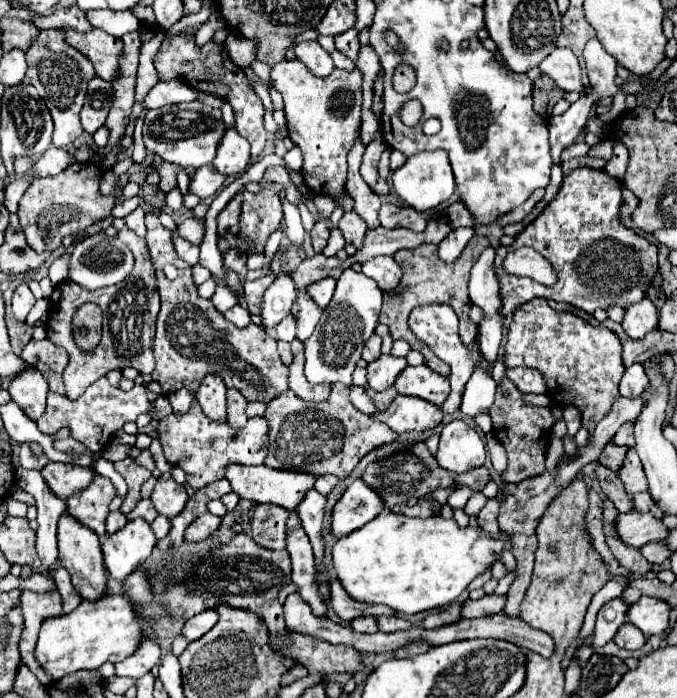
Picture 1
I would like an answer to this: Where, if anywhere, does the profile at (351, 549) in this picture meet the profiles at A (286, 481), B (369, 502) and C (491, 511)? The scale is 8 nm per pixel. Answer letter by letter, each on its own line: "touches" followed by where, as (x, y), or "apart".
A: apart
B: touches (361, 526)
C: touches (486, 531)

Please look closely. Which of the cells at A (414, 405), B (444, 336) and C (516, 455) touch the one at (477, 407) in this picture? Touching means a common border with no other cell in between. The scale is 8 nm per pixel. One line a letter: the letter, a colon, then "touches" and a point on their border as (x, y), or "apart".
A: apart
B: touches (467, 381)
C: touches (494, 399)

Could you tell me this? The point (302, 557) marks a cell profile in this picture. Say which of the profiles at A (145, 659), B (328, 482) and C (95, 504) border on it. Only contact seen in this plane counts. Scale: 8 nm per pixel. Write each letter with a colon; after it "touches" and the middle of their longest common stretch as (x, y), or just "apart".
A: apart
B: apart
C: apart

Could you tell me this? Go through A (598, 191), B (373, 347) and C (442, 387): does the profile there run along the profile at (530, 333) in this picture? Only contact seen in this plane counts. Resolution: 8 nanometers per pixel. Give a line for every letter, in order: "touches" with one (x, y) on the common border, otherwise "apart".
A: touches (529, 300)
B: apart
C: apart

